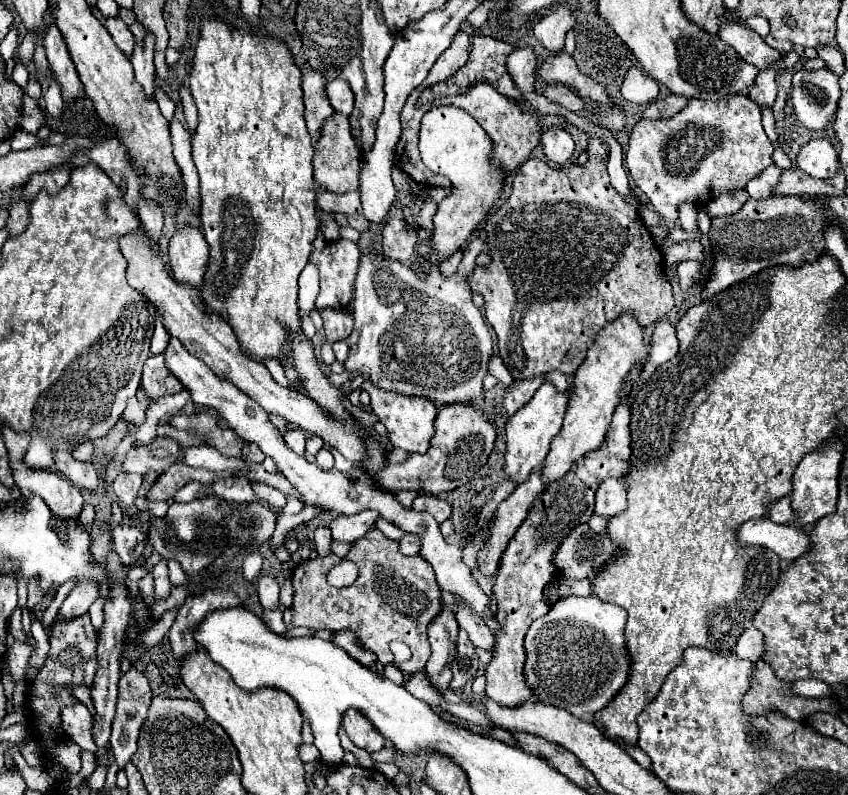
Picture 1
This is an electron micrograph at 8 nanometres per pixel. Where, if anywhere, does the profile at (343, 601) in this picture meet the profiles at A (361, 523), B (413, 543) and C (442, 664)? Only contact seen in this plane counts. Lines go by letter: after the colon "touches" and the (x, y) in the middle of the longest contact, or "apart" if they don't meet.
A: touches (363, 535)
B: touches (403, 552)
C: touches (428, 637)

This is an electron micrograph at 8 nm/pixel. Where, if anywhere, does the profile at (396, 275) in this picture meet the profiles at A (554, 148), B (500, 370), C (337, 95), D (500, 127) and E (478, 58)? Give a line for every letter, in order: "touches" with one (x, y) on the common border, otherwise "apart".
A: apart
B: touches (489, 362)
C: apart
D: apart
E: apart

